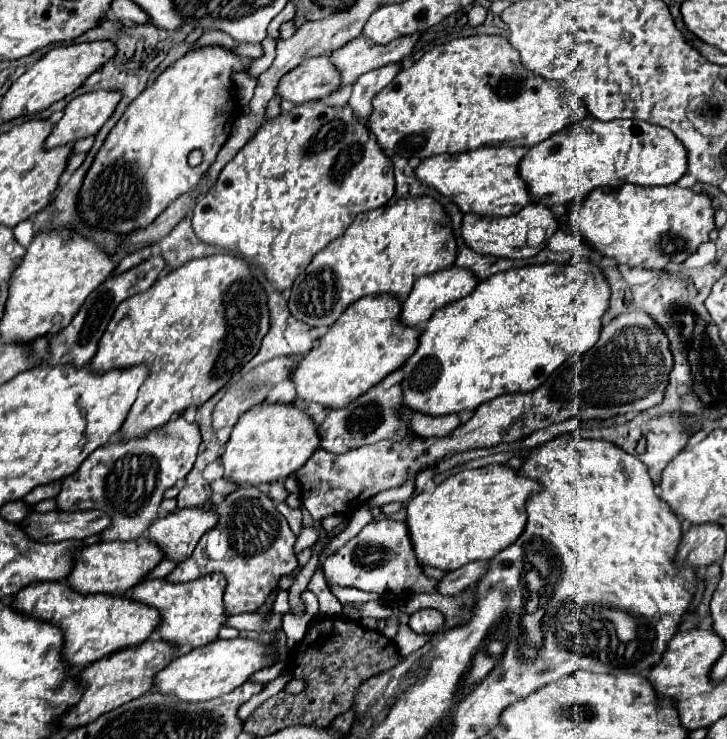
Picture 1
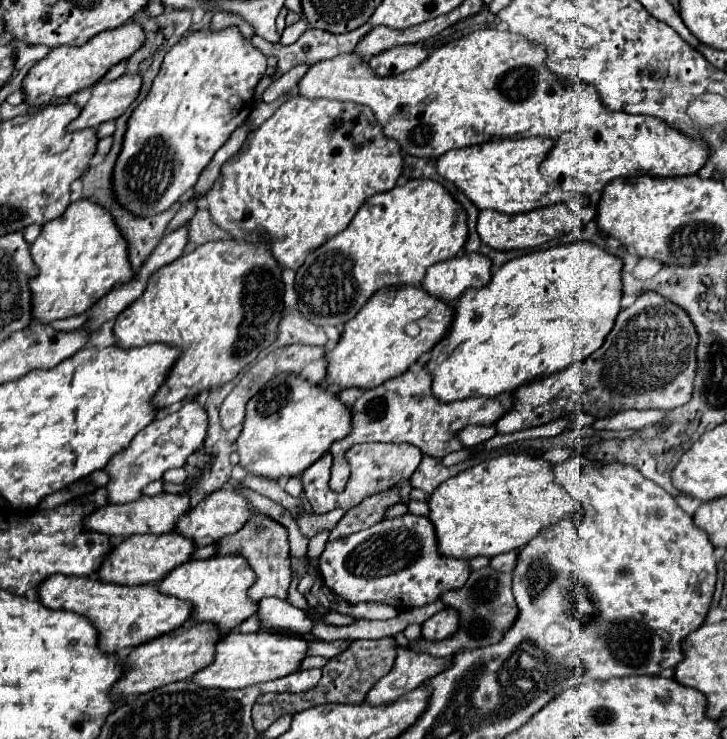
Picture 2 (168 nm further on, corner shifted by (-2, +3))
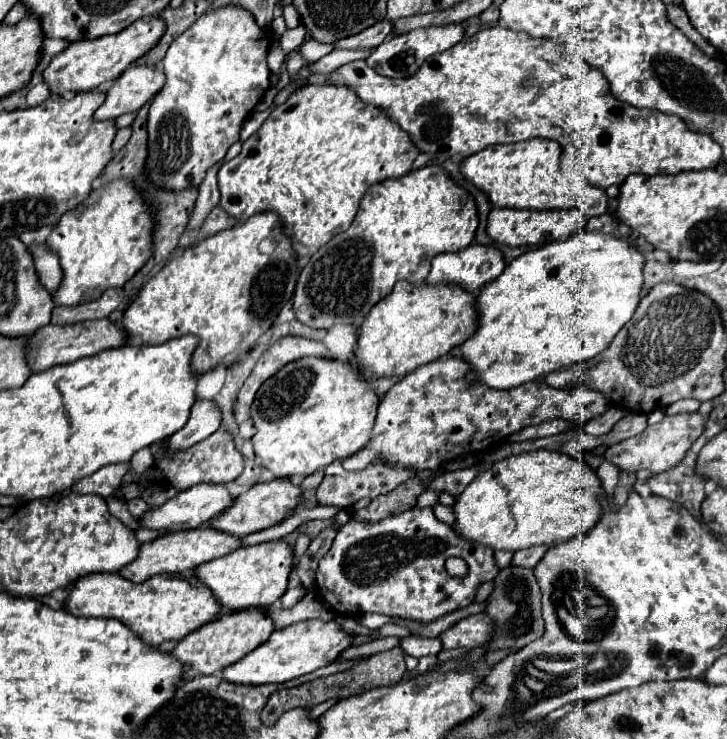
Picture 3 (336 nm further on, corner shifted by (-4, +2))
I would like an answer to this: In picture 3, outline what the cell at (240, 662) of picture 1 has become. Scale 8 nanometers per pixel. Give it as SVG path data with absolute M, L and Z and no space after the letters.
M308 620L296 622L282 630L274 630L266 642L256 646L236 664L226 666L222 670L222 678L234 684L270 684L270 682L286 682L304 674L314 672L338 658L342 650L352 644L352 634L344 632L336 622Z

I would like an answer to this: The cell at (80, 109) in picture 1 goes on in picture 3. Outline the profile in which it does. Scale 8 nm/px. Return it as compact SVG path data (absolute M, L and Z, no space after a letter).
M128 66L106 92L104 104L94 112L94 120L114 120L122 114L136 112L164 86L160 66Z

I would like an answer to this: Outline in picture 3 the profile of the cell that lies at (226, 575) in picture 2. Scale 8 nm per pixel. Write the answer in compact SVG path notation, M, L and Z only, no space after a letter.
M274 540L256 546L244 546L222 558L204 562L194 570L194 578L206 588L210 588L220 606L228 612L250 610L250 608L264 610L270 604L274 604L280 598L280 594L286 592L288 574L292 566L294 566L292 548L286 542Z

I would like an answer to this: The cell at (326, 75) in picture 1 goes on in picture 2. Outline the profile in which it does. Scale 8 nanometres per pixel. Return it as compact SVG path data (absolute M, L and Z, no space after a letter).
M496 29L474 31L458 41L446 43L416 69L406 71L402 75L388 75L388 77L374 75L368 63L364 63L356 53L318 61L300 79L298 95L308 99L326 97L338 101L354 101L370 107L378 123L384 127L384 135L398 139L400 147L414 157L438 159L442 153L450 149L464 149L482 143L488 137L514 137L526 133L526 137L540 135L556 139L554 149L540 165L542 177L546 177L548 185L586 195L602 191L602 187L616 177L634 177L646 173L656 177L662 177L662 173L674 173L674 177L694 175L706 165L710 157L710 147L706 145L706 141L686 137L658 117L648 117L648 115L628 117L628 113L606 109L606 105L602 103L600 95L592 85L584 81L566 81L558 77L546 67L546 51L542 49L542 45L510 31L496 31Z

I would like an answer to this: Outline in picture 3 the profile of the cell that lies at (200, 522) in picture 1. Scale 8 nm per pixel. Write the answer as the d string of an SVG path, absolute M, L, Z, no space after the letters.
M272 480L272 482L266 482L266 484L254 484L248 492L236 496L228 510L224 510L216 518L208 520L206 526L242 538L242 536L248 536L252 532L264 530L272 524L278 524L284 518L286 512L290 512L294 506L300 504L298 496L300 496L300 488L290 484L288 480Z

